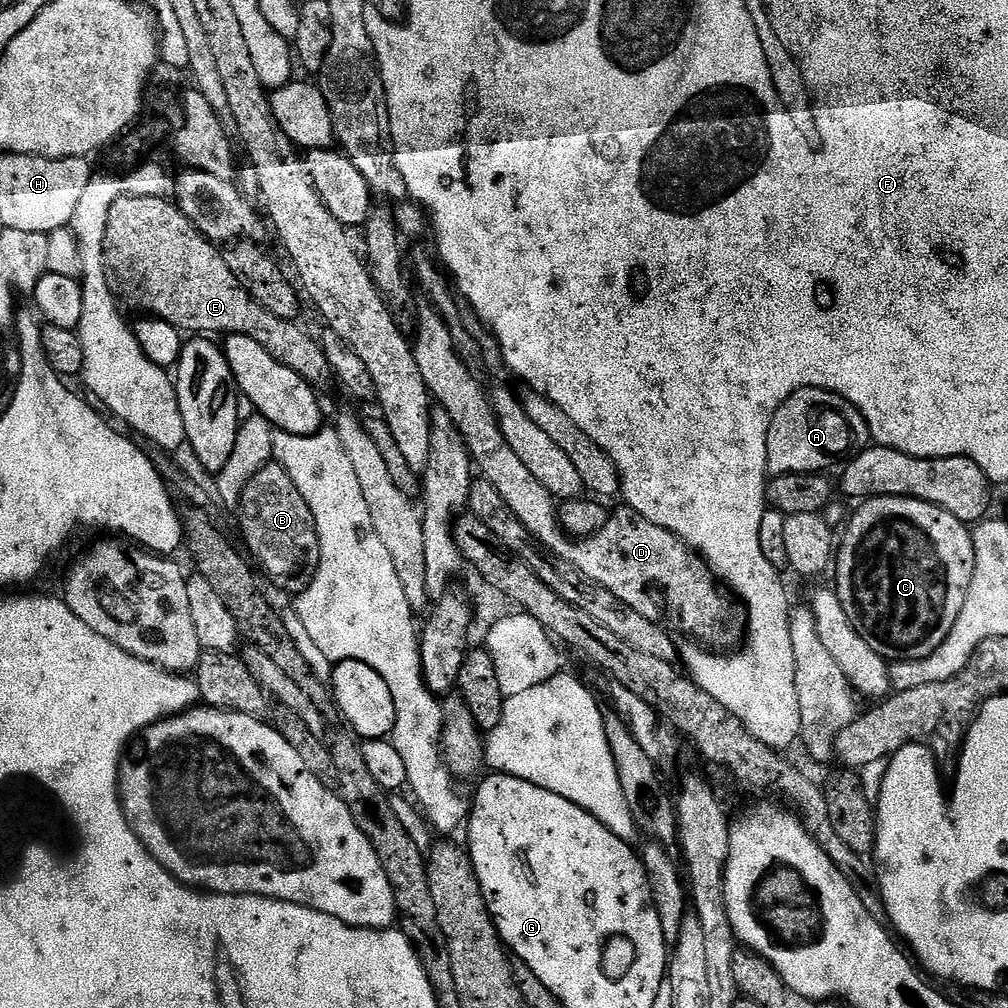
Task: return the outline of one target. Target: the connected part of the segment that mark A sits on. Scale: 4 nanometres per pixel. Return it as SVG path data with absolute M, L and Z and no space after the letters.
M799 388L774 414L768 431L768 471L777 476L789 476L795 472L827 473L835 460L851 461L858 452L869 447L870 437L864 416L850 402L846 402L836 392L821 388Z

